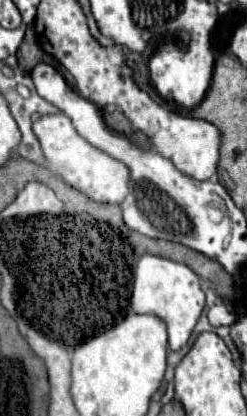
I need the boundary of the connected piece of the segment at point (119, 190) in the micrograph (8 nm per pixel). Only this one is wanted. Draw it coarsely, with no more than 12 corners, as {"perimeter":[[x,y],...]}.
{"perimeter":[[64,113],[32,131],[48,169],[100,203],[122,203],[128,167]]}

